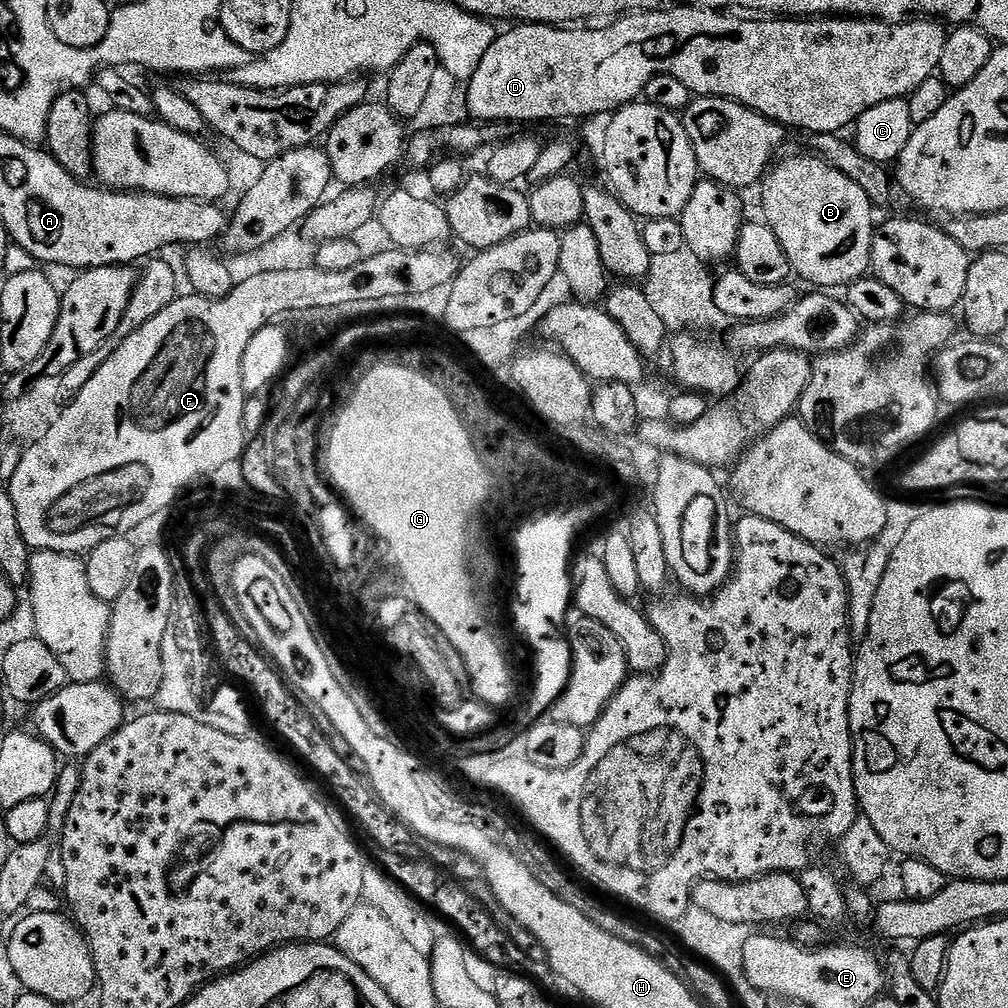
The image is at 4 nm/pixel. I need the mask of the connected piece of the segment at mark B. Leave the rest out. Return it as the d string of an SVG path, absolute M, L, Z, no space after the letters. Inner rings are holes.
M807 155L792 156L784 161L781 159L765 175L762 181L764 223L770 230L774 230L778 242L782 242L782 250L786 250L786 258L791 262L792 271L797 277L800 275L802 279L809 280L812 286L820 290L843 289L869 271L872 262L874 205L862 186L846 178L842 170L830 166L821 156Z

